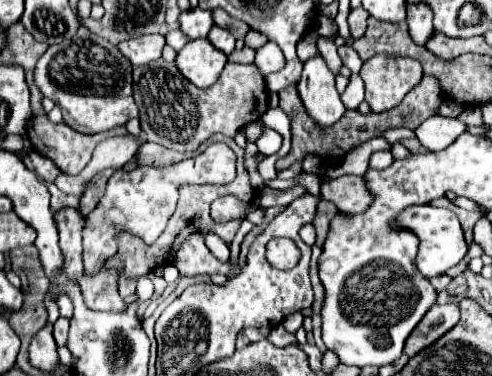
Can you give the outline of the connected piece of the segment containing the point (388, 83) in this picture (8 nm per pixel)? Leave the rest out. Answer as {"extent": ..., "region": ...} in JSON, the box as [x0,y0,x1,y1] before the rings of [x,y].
{"extent":[360,55,422,113],"region":[[[374,55],[360,69],[364,79],[365,101],[374,113],[396,107],[404,95],[422,79],[418,61],[390,55]]]}

